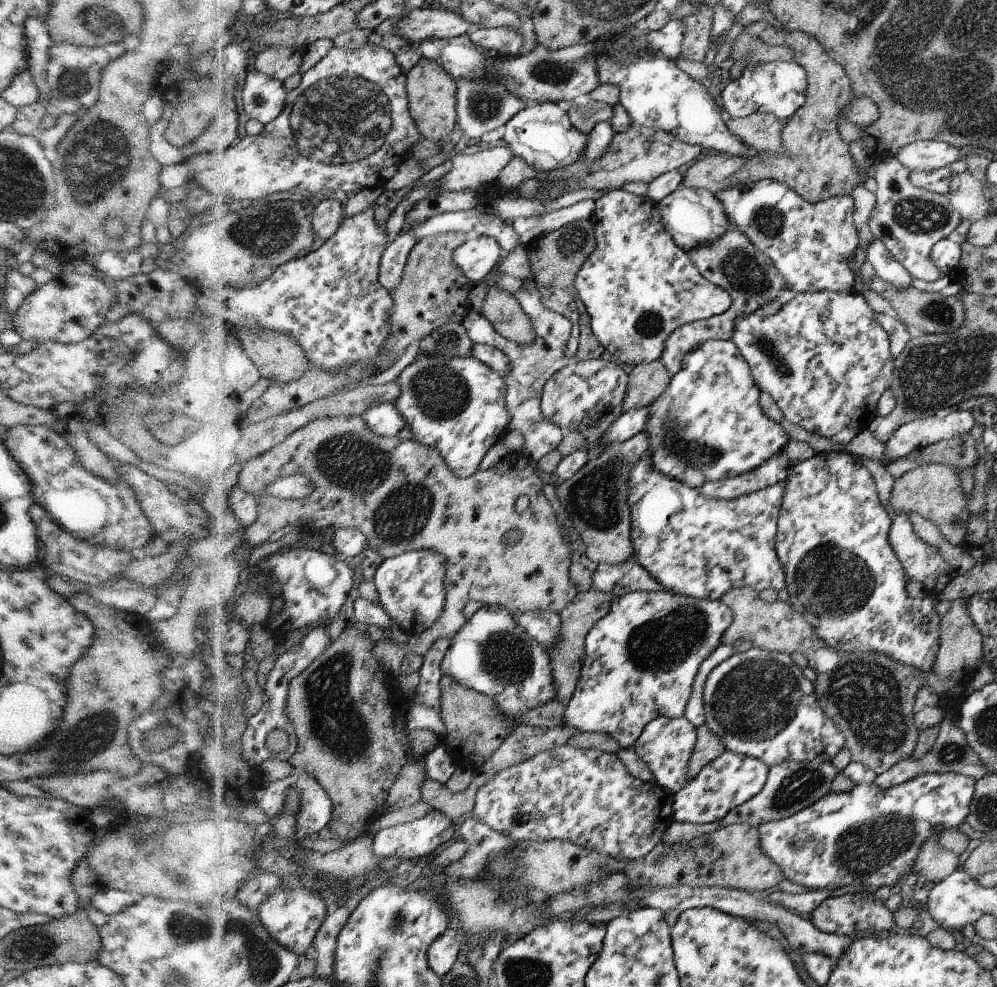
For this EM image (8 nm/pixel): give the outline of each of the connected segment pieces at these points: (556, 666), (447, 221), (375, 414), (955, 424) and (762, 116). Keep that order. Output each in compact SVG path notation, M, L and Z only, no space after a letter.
M592 588L589 591L578 592L574 600L566 605L566 608L560 613L562 628L559 642L554 647L548 647L547 653L553 668L555 690L557 692L555 698L562 702L564 706L567 706L570 702L580 676L581 664L585 657L586 635L601 618L604 618L610 612L613 600L613 594Z
M476 208L440 214L426 222L418 222L412 228L406 224L403 232L416 234L418 240L450 232L464 232L466 237L483 235L496 238L497 242L501 244L501 249L505 252L514 250L520 243L513 226L504 225L501 219L494 215L481 214Z
M396 402L378 405L362 416L369 422L376 434L385 437L400 438L402 432L406 432L406 426L409 425Z
M943 408L930 417L922 417L900 426L885 444L883 465L906 457L925 446L968 433L977 432L975 418L970 411Z
M752 113L737 119L726 117L725 123L731 134L757 151L783 155L788 153L782 140L787 121L778 118L774 113Z

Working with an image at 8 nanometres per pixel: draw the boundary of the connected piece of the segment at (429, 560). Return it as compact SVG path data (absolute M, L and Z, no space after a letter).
M416 549L384 560L374 577L381 604L399 626L412 636L430 630L446 610L446 574L449 558L436 549Z

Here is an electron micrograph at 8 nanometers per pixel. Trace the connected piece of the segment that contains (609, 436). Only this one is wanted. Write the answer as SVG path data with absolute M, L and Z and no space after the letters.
M649 408L630 409L622 413L603 435L603 445L631 439L635 434L645 430L649 421Z

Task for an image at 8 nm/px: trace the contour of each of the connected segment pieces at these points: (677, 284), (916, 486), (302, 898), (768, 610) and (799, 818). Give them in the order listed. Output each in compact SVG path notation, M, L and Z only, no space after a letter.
M614 189L607 194L601 196L595 201L596 210L592 216L592 220L596 223L597 250L577 274L575 282L578 291L577 301L581 302L590 316L590 326L592 332L596 336L596 340L608 351L611 356L614 356L620 364L630 364L630 366L638 366L642 363L657 361L665 352L665 346L668 344L669 336L674 330L688 324L688 322L698 321L700 319L708 320L710 317L722 314L730 308L732 298L728 290L724 287L715 285L714 282L706 279L701 271L697 269L696 264L689 258L689 255L682 250L680 246L673 240L673 236L666 231L665 224L662 223L661 210L646 197L638 197L625 189Z
M928 463L906 472L895 480L891 492L892 506L901 513L918 512L934 522L950 544L963 546L971 512L969 495L961 485L961 470L964 469L946 463Z
M280 888L261 906L259 913L264 926L278 942L281 942L288 950L296 951L306 958L308 958L307 952L314 946L320 929L329 917L327 901L320 900L316 892L308 892L300 888L292 892L286 892Z
M749 586L730 589L720 599L733 610L733 624L729 626L724 636L726 645L732 645L736 640L750 640L754 647L788 654L802 652L810 658L817 647L824 645L817 637L815 628L802 613L792 608L789 601L782 602L776 599L774 602L768 602L755 588Z
M926 773L915 776L906 782L887 788L886 790L882 790L875 782L871 782L855 784L848 792L833 793L830 791L814 802L814 804L808 805L792 816L762 823L758 826L761 850L776 863L776 866L783 872L783 878L788 880L788 882L791 881L794 884L800 884L800 886L808 888L809 891L838 890L838 888L846 888L846 886L854 886L854 888L862 888L864 886L865 889L876 890L882 886L894 886L904 876L912 872L923 842L926 842L933 835L940 835L944 830L950 830L950 828L958 829L958 826L967 820L967 816L972 808L972 800L976 792L977 781L975 778L954 773Z

